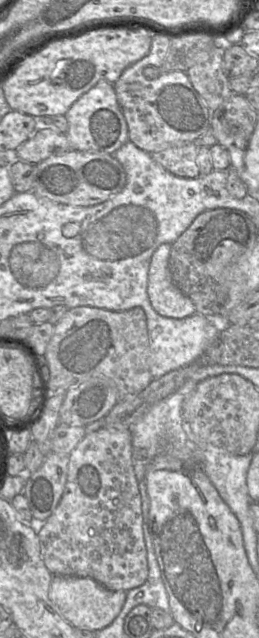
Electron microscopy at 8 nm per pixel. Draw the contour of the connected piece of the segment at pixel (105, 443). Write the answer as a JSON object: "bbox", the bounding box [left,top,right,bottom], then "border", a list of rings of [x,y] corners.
{"bbox":[37,427,148,592],"border":[[[103,427],[86,434],[71,451],[64,492],[37,536],[41,557],[53,576],[90,577],[109,590],[125,592],[145,583],[148,562],[143,537],[141,496],[134,473],[129,429]]]}

